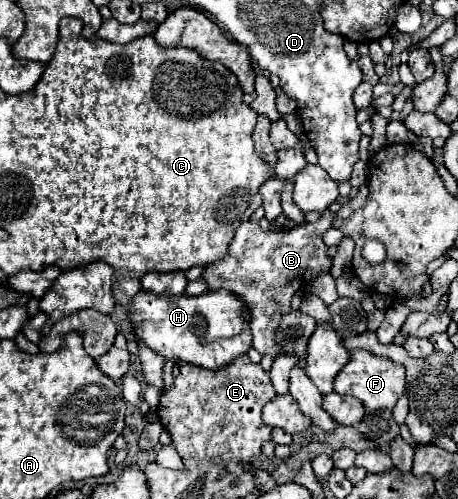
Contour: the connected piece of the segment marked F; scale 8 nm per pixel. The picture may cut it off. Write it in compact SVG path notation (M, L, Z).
M353 349L349 363L335 377L335 391L341 395L357 397L369 413L381 409L393 409L405 391L405 371L391 359L371 355L363 349Z

